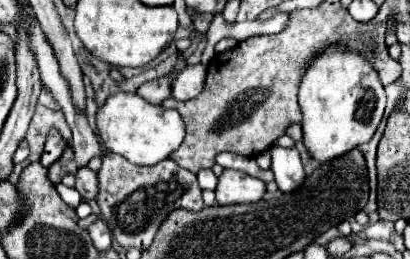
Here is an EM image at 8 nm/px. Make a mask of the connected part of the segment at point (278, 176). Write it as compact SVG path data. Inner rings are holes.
M273 148L271 150L271 172L281 192L291 192L299 182L303 182L305 172L297 148Z

